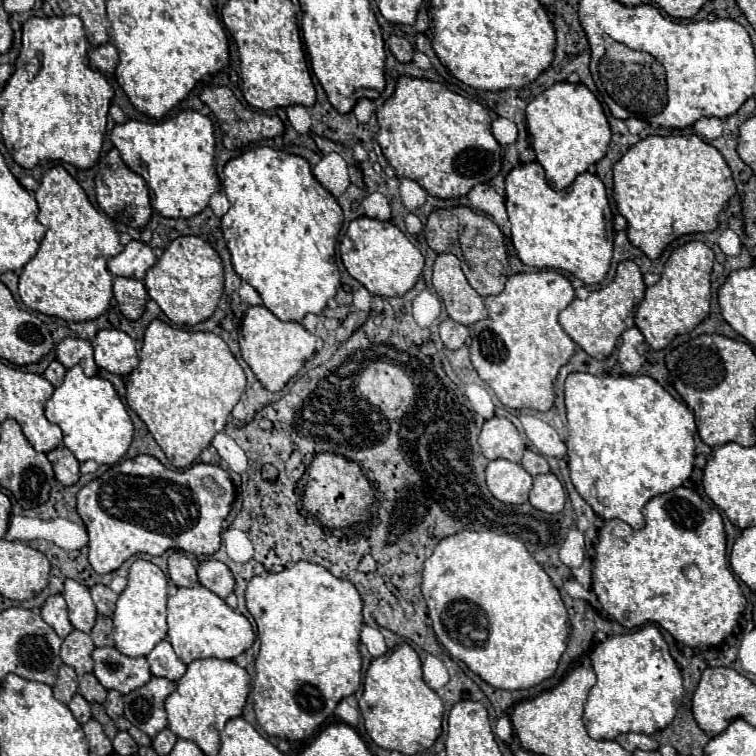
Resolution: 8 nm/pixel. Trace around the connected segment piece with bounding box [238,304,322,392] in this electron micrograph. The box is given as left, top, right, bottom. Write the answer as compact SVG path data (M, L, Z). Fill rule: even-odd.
M250 306L240 328L240 350L244 362L252 368L262 386L270 392L280 392L286 382L306 364L316 350L322 350L322 338L308 332L298 322L278 320L266 306Z

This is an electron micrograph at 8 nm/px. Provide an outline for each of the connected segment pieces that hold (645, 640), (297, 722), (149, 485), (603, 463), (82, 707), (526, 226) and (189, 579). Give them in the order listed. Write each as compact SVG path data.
M646 624L632 634L608 636L590 652L590 660L598 678L584 708L584 724L590 738L614 740L626 732L652 736L674 720L684 692L682 674L654 624Z
M296 562L278 574L266 572L262 576L254 576L246 588L246 608L256 620L260 638L251 689L258 724L266 730L266 734L290 742L310 738L334 712L338 702L354 694L360 686L360 594L352 582L332 576L326 568L310 562Z
M140 454L88 482L78 492L76 510L88 530L90 566L96 574L108 574L134 554L160 556L174 548L212 556L220 548L222 522L232 502L234 486L224 468L198 462L186 470L170 470L154 456Z
M572 372L566 378L566 386L564 386L564 396L566 396L565 411L568 410L568 424L566 425L566 438L560 438L566 442L568 470L570 470L570 480L574 484L574 488L578 490L578 494L592 506L592 510L604 518L618 518L626 524L630 524L632 528L642 528L644 526L644 516L642 516L642 508L646 506L646 502L658 494L670 492L678 486L682 486L682 482L692 474L694 468L694 434L696 434L696 422L694 422L694 414L688 410L688 406L684 402L678 402L676 398L672 398L654 378L650 376L594 376L588 372Z
M76 694L76 696L72 698L72 702L68 704L68 708L70 708L70 712L74 714L74 718L76 718L80 724L86 724L86 722L92 718L92 714L90 714L90 704L88 704L80 694Z
M538 162L520 164L506 176L506 210L512 244L526 266L564 270L584 284L598 284L604 280L612 260L614 228L606 188L596 174L582 172L570 188L556 192L548 186L544 168Z
M174 552L168 558L168 574L170 580L176 586L196 586L198 584L198 576L196 576L196 566L194 562L184 556L182 552Z

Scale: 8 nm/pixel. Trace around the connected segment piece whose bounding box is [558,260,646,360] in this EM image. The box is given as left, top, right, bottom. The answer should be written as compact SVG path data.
M630 260L620 262L614 280L608 286L592 292L586 300L576 298L568 308L560 312L560 326L586 354L590 354L596 360L604 360L616 348L616 342L622 336L622 332L634 326L636 308L644 298L644 288L646 286L640 268Z

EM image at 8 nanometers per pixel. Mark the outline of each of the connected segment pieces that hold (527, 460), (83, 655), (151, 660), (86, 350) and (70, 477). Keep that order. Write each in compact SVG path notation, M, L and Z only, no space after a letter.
M526 450L526 452L524 452L522 468L524 468L530 476L538 476L538 474L550 472L550 466L548 466L546 458L540 456L540 454L536 454L536 452L532 452L532 450Z
M72 630L64 642L62 642L62 650L60 650L60 658L64 664L72 666L76 670L78 676L92 672L92 650L94 650L94 642L88 634L80 632L80 630Z
M162 640L146 658L154 676L162 676L172 682L178 682L186 672L186 664L176 656L168 640Z
M64 338L56 346L56 360L64 368L72 368L72 366L80 364L84 368L86 376L96 376L96 372L98 372L98 366L92 356L92 344L82 338Z
M60 444L56 450L48 452L48 460L52 462L54 472L56 472L56 480L60 484L72 486L72 484L78 482L78 478L80 478L78 460L76 460L76 456L64 444Z

